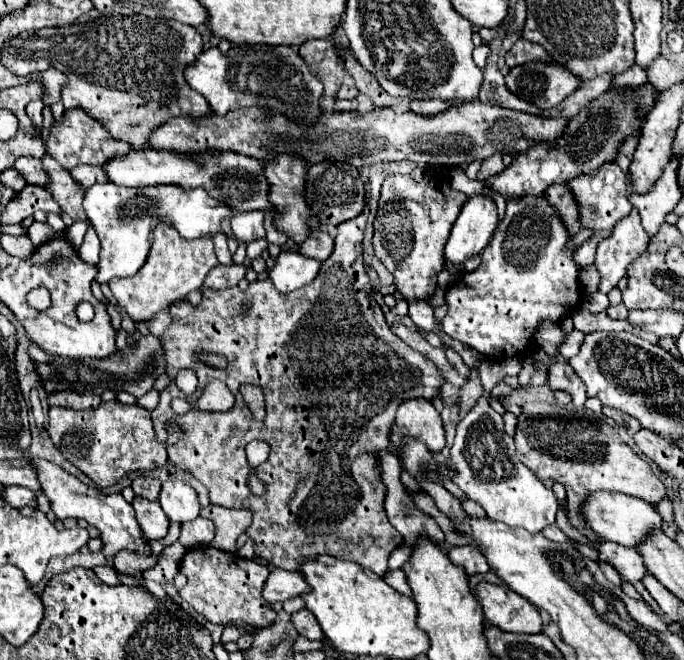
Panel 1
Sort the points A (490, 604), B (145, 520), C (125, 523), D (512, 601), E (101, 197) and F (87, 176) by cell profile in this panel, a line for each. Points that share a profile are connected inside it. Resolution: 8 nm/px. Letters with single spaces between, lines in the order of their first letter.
A D
B
C
E
F

